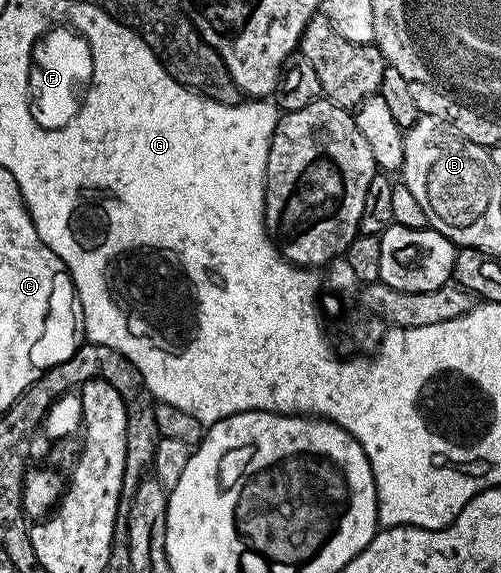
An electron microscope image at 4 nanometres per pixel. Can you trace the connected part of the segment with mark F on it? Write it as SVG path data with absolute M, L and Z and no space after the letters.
M71 20L53 24L32 37L28 45L28 61L30 67L23 74L23 110L34 113L42 127L66 127L66 123L72 121L72 113L78 109L76 101L90 98L94 75L90 61L96 61L96 53L92 53L92 37L88 37L80 25L72 25Z

